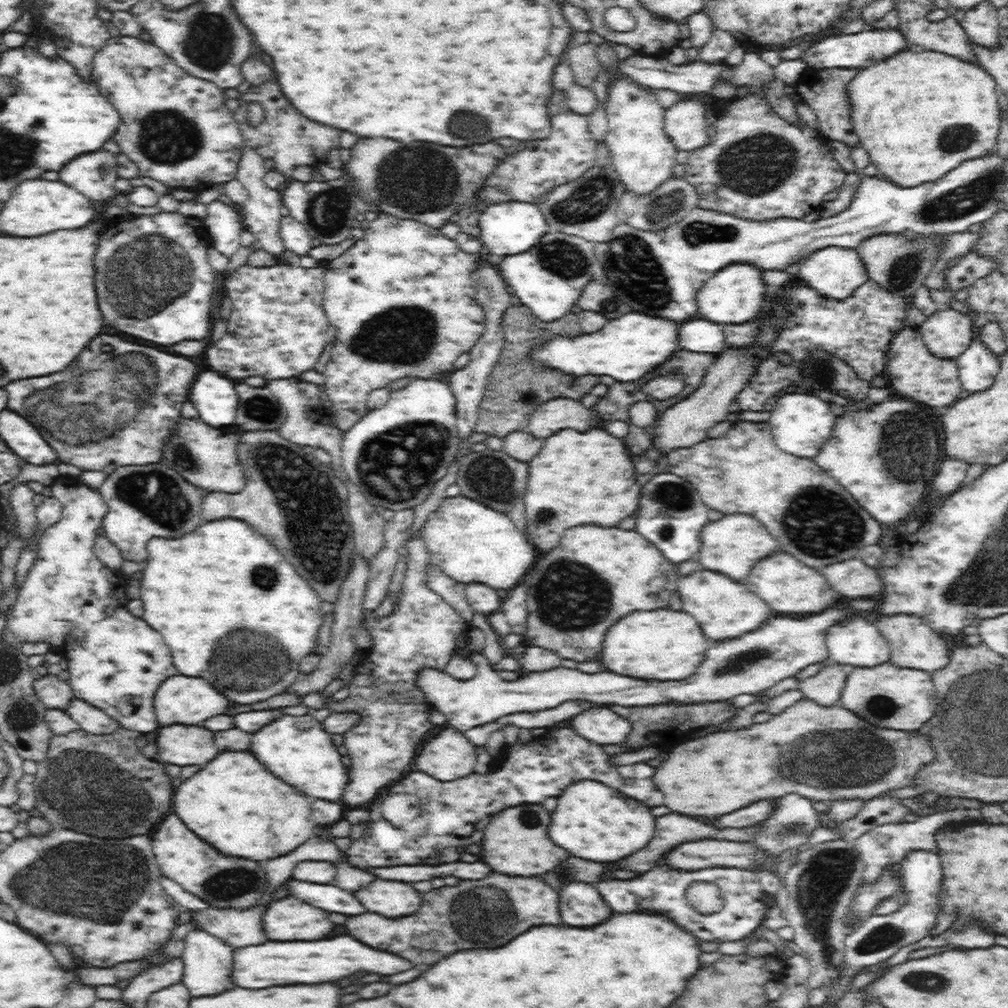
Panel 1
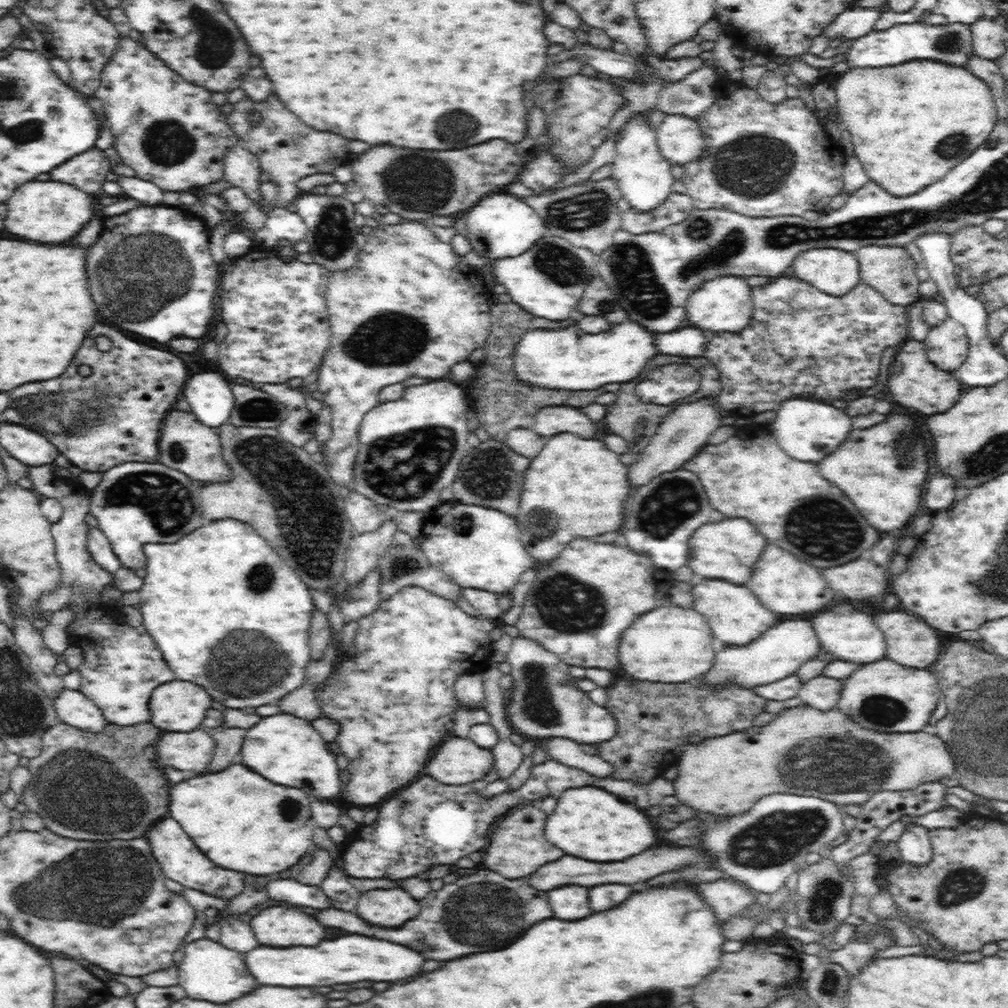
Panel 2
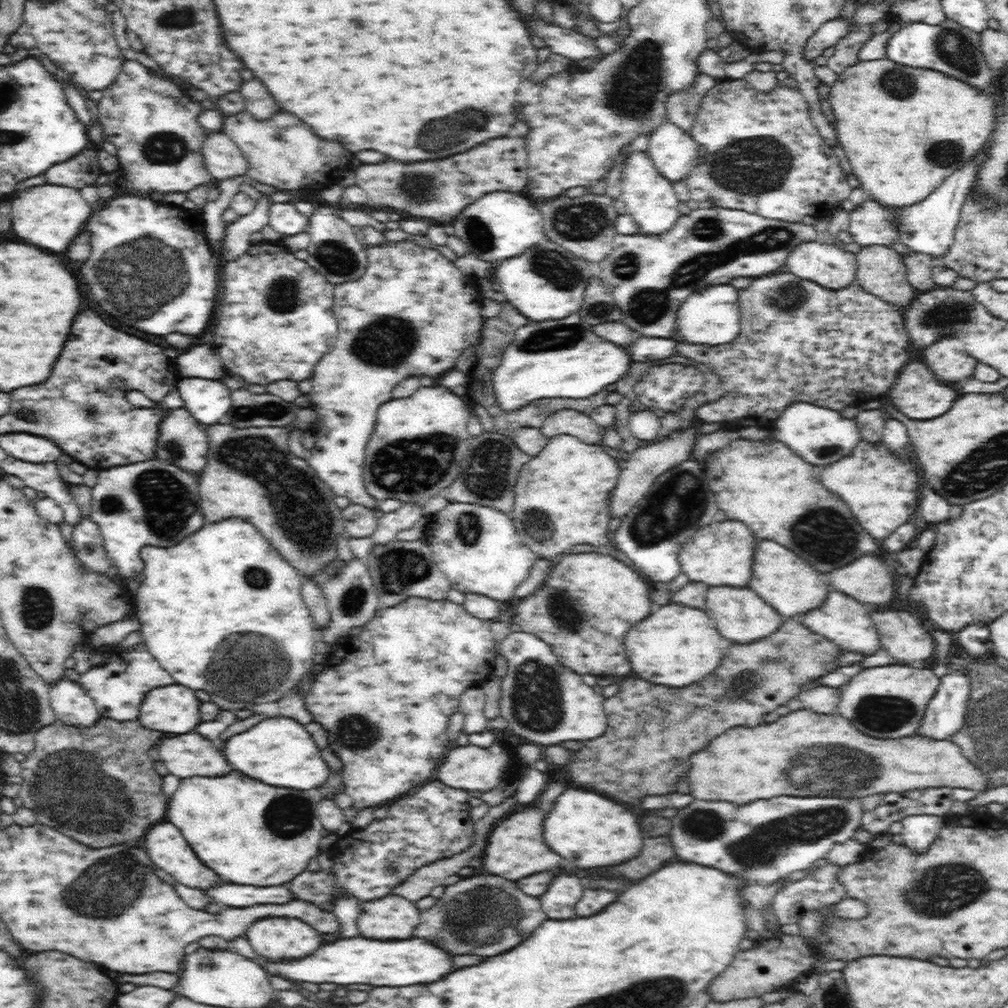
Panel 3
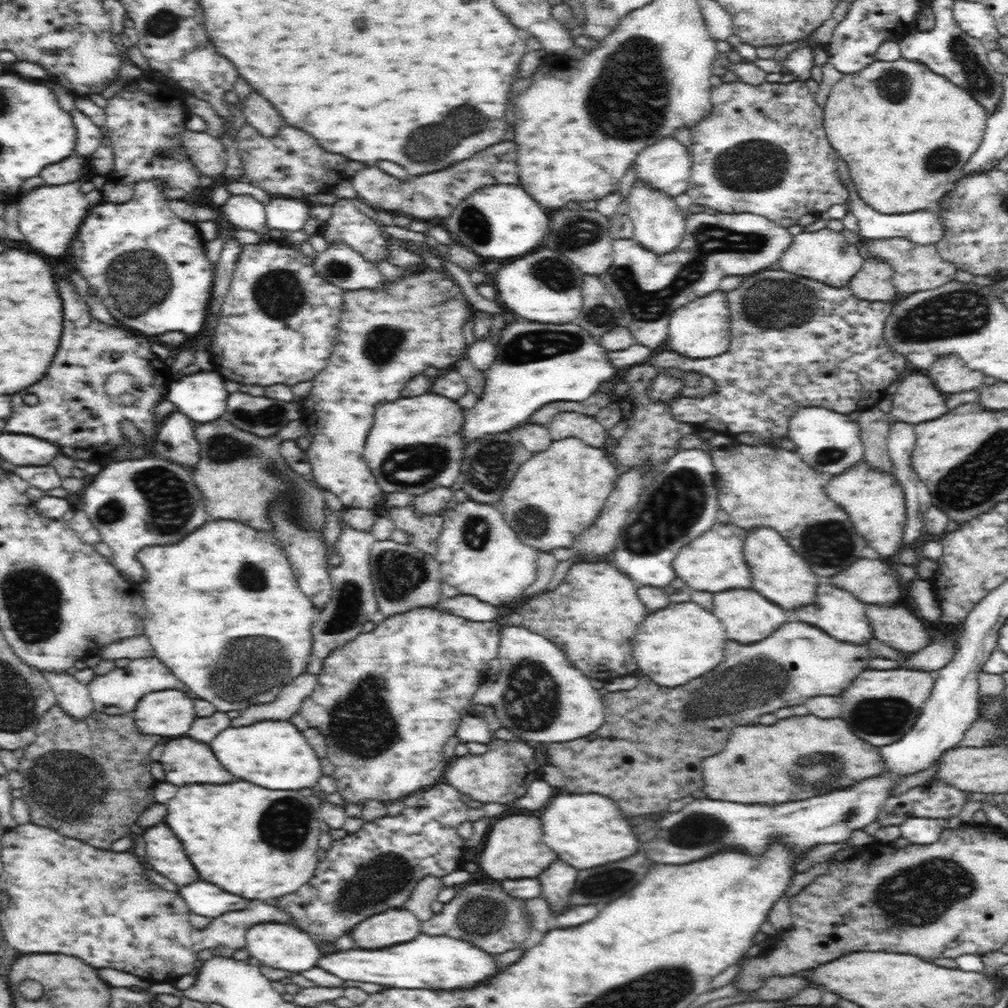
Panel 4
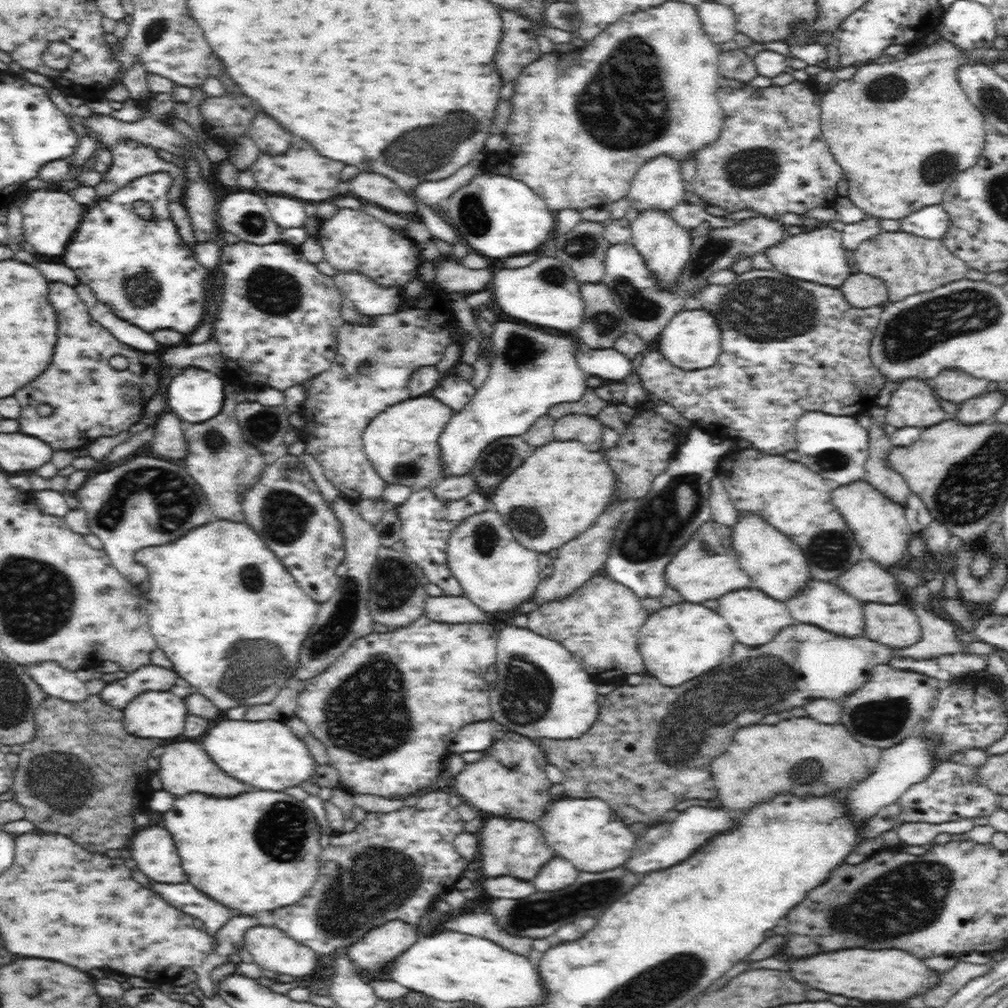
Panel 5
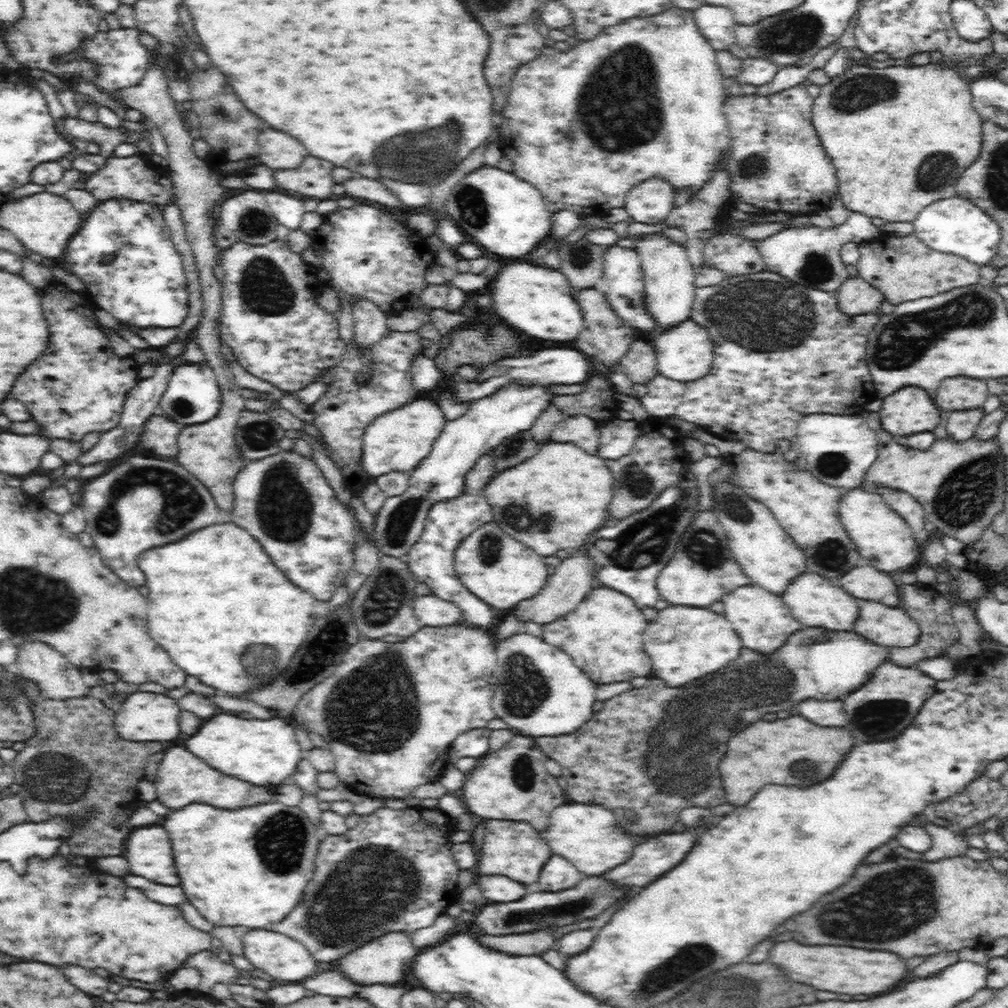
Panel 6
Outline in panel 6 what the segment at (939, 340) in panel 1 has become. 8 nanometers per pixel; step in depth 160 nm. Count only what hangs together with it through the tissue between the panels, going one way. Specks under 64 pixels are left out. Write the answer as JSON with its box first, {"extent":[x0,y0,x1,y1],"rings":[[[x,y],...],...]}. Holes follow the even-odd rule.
{"extent":[934,378,989,412],"rings":[[[948,378],[944,386],[934,396],[935,406],[944,412],[962,412],[962,410],[982,410],[988,398],[989,390],[985,380],[976,378]]]}

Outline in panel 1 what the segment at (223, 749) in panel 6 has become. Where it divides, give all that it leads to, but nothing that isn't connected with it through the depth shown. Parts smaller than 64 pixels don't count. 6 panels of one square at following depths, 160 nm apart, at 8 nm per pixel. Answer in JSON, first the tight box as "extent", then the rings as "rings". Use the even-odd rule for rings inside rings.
{"extent":[250,714,348,802],"rings":[[[280,714],[266,726],[252,734],[250,752],[254,758],[276,778],[290,786],[298,786],[306,796],[320,800],[341,802],[342,792],[348,782],[346,768],[342,766],[340,754],[334,748],[330,734],[324,732],[322,723],[310,715],[292,716]]]}

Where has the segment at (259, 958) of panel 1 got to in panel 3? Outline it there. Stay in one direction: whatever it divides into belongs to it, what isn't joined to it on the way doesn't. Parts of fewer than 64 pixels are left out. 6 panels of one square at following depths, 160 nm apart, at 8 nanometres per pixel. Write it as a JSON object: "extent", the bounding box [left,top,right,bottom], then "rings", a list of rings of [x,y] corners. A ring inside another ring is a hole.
{"extent":[262,938,456,986],"rings":[[[364,938],[340,940],[322,946],[316,954],[302,962],[286,964],[262,964],[267,972],[282,974],[282,977],[308,980],[308,982],[334,982],[334,984],[372,984],[372,986],[414,986],[432,984],[456,970],[454,956],[426,938],[410,938],[396,942],[370,942]]]}

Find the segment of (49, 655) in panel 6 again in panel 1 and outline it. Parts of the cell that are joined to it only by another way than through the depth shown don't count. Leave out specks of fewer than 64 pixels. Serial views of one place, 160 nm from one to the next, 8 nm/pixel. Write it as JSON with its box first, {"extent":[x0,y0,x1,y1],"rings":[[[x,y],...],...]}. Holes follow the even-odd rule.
{"extent":[64,696,118,734],"rings":[[[72,696],[64,712],[79,726],[90,734],[110,734],[118,728],[116,721],[109,717],[104,710],[92,706],[89,702]]]}

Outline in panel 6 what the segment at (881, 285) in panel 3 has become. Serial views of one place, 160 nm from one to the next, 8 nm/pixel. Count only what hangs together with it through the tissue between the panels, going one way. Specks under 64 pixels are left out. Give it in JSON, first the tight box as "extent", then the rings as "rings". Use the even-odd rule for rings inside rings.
{"extent":[835,277,884,317],"rings":[[[859,277],[849,278],[835,293],[835,306],[845,317],[878,313],[884,296]]]}

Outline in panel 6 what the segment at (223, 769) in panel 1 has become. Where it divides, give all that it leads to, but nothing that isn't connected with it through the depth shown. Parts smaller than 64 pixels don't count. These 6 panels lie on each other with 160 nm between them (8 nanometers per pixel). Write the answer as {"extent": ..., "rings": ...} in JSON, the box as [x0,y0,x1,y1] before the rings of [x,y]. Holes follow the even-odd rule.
{"extent":[163,802,322,930],"rings":[[[275,802],[225,812],[213,806],[192,804],[184,810],[169,814],[163,827],[168,831],[174,864],[180,876],[180,889],[186,902],[192,904],[214,927],[262,930],[275,925],[292,912],[312,878],[315,858],[322,837],[307,815],[297,806]]]}

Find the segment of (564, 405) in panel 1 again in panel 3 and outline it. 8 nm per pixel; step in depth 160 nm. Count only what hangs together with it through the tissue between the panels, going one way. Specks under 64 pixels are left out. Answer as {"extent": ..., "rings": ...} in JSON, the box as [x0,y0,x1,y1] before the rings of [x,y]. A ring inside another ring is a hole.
{"extent":[542,410,605,445],"rings":[[[562,410],[551,414],[542,426],[544,436],[554,438],[560,434],[572,434],[582,442],[598,445],[602,442],[605,428],[600,426],[591,416],[576,410]]]}

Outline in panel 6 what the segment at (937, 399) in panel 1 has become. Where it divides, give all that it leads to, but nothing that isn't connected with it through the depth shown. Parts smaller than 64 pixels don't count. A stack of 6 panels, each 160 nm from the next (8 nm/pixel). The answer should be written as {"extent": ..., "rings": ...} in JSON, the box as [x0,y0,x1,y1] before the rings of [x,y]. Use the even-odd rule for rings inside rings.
{"extent":[881,388,943,436],"rings":[[[904,388],[882,400],[881,428],[892,436],[939,433],[943,420],[932,398],[920,388]]]}

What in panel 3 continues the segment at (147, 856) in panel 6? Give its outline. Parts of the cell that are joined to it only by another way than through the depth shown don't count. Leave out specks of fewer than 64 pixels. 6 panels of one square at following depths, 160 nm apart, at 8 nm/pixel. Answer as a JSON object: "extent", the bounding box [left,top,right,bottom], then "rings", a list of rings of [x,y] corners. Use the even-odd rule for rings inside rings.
{"extent":[144,821,220,888],"rings":[[[166,821],[166,824],[158,824],[154,826],[146,836],[144,836],[144,850],[148,852],[148,858],[158,866],[162,868],[164,872],[168,872],[174,880],[184,886],[190,888],[213,888],[220,885],[216,874],[212,874],[212,870],[208,870],[198,858],[196,854],[190,850],[190,846],[186,844],[186,840],[182,838],[180,829],[176,828],[170,821]]]}

